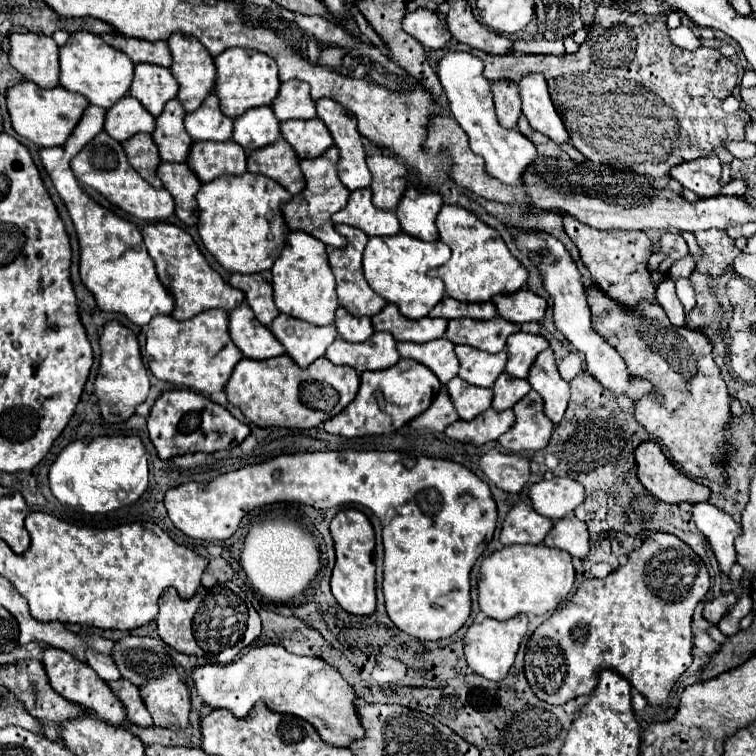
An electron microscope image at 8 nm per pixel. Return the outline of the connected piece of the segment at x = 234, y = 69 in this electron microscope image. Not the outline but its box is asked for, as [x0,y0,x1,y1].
[213,50,281,118]

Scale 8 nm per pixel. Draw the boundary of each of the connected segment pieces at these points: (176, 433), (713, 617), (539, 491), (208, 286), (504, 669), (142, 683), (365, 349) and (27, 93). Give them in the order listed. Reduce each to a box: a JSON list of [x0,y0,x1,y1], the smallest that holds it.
[[147,390,249,460],[703,592,737,624],[529,478,585,522],[143,222,245,320],[463,614,527,680],[111,636,189,730],[325,332,401,374],[7,80,89,148]]

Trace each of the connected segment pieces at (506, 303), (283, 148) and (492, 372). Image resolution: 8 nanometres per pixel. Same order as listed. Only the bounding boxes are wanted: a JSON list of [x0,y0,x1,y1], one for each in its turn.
[[491,288,547,324],[247,138,305,194],[455,346,507,388]]

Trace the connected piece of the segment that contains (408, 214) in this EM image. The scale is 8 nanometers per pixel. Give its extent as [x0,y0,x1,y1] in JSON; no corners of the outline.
[395,186,443,242]

